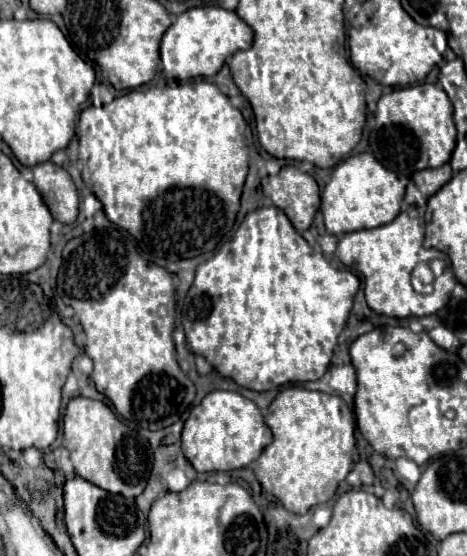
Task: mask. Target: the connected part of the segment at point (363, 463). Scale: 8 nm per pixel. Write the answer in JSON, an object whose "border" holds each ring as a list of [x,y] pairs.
{"border":[[[359,460],[359,462],[355,464],[355,468],[351,470],[347,482],[349,482],[351,486],[355,486],[355,488],[359,488],[359,486],[363,486],[363,484],[365,484],[365,486],[373,484],[373,470],[371,470],[369,462],[367,462],[367,460]]]}

